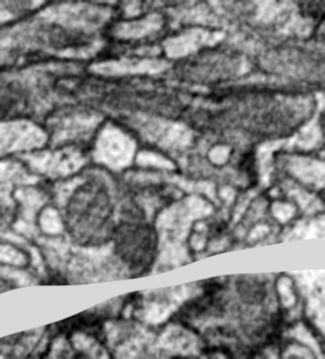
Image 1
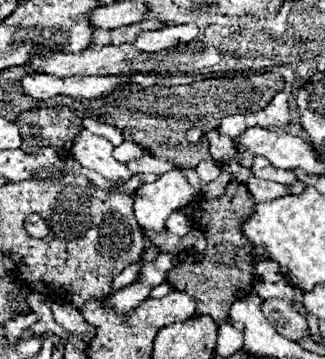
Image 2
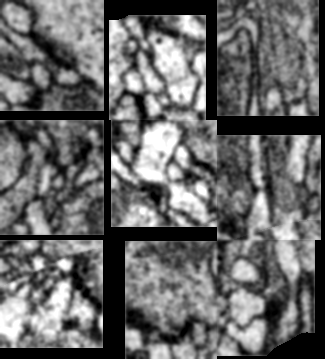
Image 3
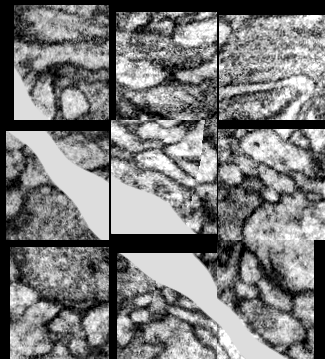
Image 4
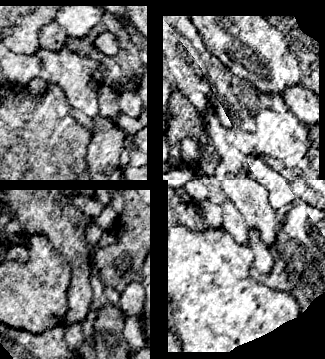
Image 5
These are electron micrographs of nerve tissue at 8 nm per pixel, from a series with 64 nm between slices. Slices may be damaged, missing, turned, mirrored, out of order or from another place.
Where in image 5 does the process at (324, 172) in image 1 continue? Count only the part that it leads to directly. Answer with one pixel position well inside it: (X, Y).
(250, 198)

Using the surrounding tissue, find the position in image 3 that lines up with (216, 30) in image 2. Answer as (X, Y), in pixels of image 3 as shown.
(298, 82)

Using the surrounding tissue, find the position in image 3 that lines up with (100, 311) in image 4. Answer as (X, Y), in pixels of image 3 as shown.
(34, 244)

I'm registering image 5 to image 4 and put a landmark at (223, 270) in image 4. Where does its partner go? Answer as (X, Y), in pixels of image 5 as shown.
(116, 284)

